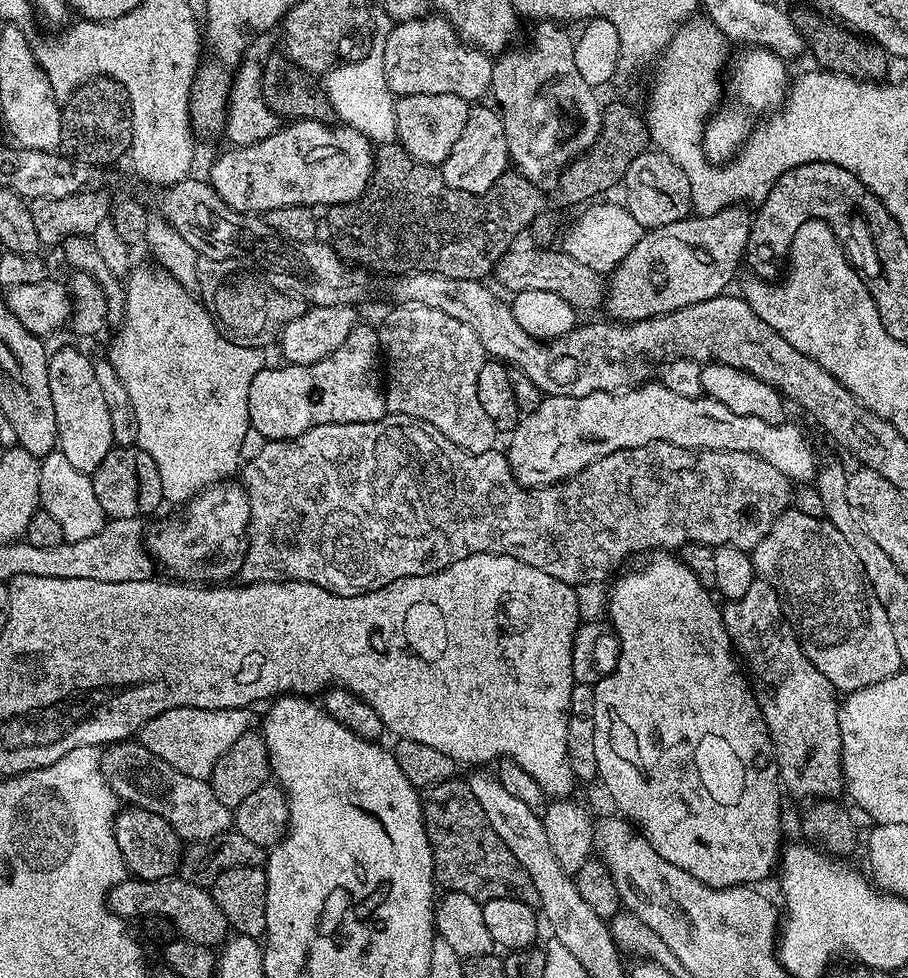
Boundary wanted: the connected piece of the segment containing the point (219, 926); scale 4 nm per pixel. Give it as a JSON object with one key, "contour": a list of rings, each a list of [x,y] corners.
{"contour":[[[125,878],[120,884],[111,885],[107,889],[106,904],[117,916],[125,918],[136,915],[137,917],[162,916],[170,921],[173,929],[183,939],[193,940],[195,944],[216,946],[218,943],[219,945],[230,932],[226,914],[222,914],[218,902],[214,902],[211,891],[202,886],[194,886],[183,878],[166,880]]]}

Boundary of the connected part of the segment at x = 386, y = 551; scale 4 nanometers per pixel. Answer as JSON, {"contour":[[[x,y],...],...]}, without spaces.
{"contour":[[[385,414],[373,424],[314,426],[292,440],[267,441],[262,450],[266,458],[266,476],[280,476],[280,580],[310,582],[314,586],[322,586],[330,592],[336,592],[339,596],[360,596],[363,592],[376,592],[402,578],[433,576],[436,572],[446,570],[454,562],[462,562],[462,558],[470,558],[479,552],[497,552],[513,556],[530,566],[538,566],[538,570],[546,570],[546,574],[573,586],[607,581],[607,576],[615,577],[631,556],[648,552],[651,548],[679,550],[686,544],[711,544],[740,548],[743,552],[751,553],[752,549],[758,546],[758,542],[766,538],[777,516],[784,513],[790,504],[788,477],[774,470],[770,462],[762,462],[762,458],[754,454],[679,448],[673,444],[661,443],[647,444],[645,448],[623,448],[614,454],[606,454],[568,480],[543,488],[525,490],[516,483],[508,457],[503,451],[475,453],[459,448],[457,444],[450,442],[450,438],[446,438],[446,434],[442,434],[442,430],[406,414]]]}

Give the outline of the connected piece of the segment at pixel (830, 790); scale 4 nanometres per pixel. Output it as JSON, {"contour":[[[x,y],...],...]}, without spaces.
{"contour":[[[757,578],[750,586],[750,590],[742,594],[742,598],[727,601],[722,611],[733,649],[738,653],[746,669],[756,705],[760,708],[764,725],[768,727],[774,763],[787,795],[789,792],[790,795],[804,800],[803,802],[836,800],[839,792],[843,793],[846,788],[836,687],[830,682],[830,678],[826,678],[826,674],[822,674],[822,670],[818,670],[818,666],[814,666],[814,662],[810,662],[810,658],[806,658],[800,641],[796,638],[795,630],[789,624],[788,617],[784,615],[780,595],[765,580]]]}

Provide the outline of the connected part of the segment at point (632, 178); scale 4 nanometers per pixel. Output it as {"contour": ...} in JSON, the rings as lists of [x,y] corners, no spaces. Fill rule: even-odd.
{"contour":[[[659,150],[644,152],[638,158],[634,158],[634,162],[630,162],[630,170],[626,170],[622,181],[623,188],[623,203],[634,222],[638,222],[645,230],[678,222],[693,211],[690,178],[686,178],[683,170],[665,152]]]}

